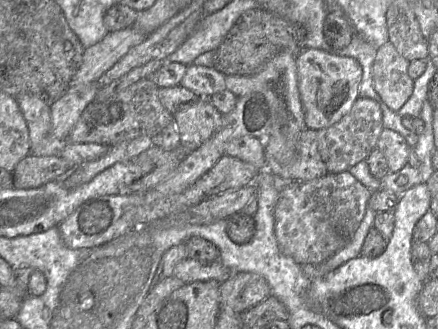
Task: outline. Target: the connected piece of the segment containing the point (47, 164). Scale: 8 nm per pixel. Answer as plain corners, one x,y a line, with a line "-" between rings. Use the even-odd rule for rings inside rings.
28,154
12,171
13,187
31,189
59,179
71,168
70,163
59,155
34,156

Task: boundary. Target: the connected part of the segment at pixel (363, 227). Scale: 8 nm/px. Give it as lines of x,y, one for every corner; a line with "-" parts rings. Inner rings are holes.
367,207
365,216
351,241
328,260
317,265
319,268
322,268
323,275
333,272
347,261
360,256
365,237
373,227
376,214
377,213
374,210

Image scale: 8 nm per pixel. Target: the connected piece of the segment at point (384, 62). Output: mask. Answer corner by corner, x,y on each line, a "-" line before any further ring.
390,41
378,48
373,62
373,87
395,112
399,112
413,92
414,80
408,74
409,64

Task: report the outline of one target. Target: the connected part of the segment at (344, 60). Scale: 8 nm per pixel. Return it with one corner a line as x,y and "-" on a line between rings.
304,48
297,54
296,66
307,129
326,129
350,111
359,97
359,84
362,78
362,67
356,59
321,49

